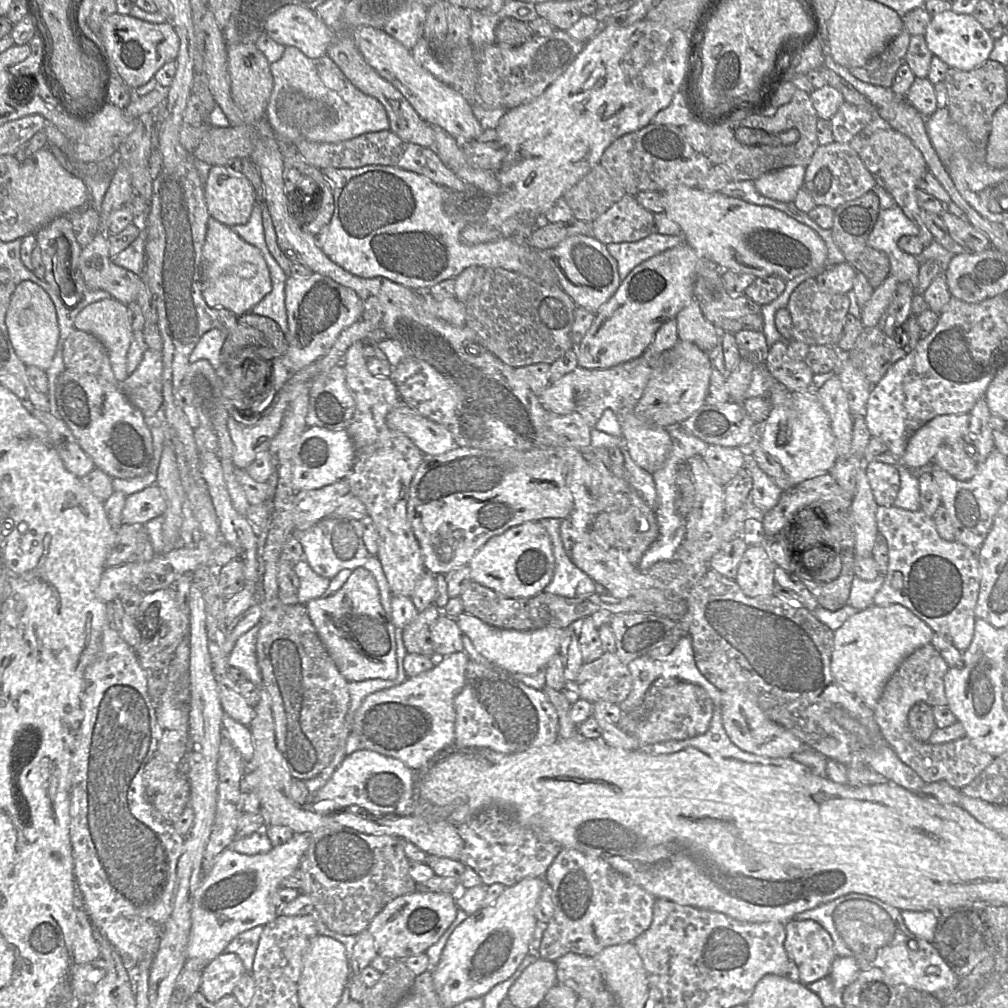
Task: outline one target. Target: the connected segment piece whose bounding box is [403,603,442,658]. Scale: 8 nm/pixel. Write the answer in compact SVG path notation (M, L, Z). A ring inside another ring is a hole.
M433 603L424 611L418 612L417 616L403 629L403 643L407 653L430 658L435 654L431 631L441 611Z

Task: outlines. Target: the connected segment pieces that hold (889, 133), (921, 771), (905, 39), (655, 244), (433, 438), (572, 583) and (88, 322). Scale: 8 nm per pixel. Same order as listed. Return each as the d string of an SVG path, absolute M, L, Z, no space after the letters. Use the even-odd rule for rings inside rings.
M889 128L877 130L872 135L867 136L858 153L867 169L884 181L885 189L895 199L897 206L917 225L919 228L918 236L924 247L928 247L934 241L934 238L920 217L921 207L917 198L919 182L927 171L927 166L920 150L912 143L910 138Z
M931 643L918 648L890 677L873 713L882 737L898 758L925 783L947 782L960 790L975 779L995 758L978 750L967 736L944 744L921 742L914 737L908 724L908 712L916 703L924 702L931 707L947 706L944 676L948 669L946 661Z
M904 27L882 53L871 58L862 67L850 68L849 72L863 82L891 88L899 67L905 63L910 37Z
M653 231L636 242L610 243L606 248L616 260L619 277L623 280L642 262L682 243L685 243L682 233L663 235Z
M403 401L387 414L386 423L406 435L424 455L440 455L458 447L449 429L418 414Z
M545 518L539 521L550 536L555 559L553 578L544 591L573 598L577 596L577 585L588 575L580 570L567 555L560 535L561 521L559 518Z
M104 299L84 308L74 321L74 328L93 335L108 352L110 365L116 380L121 383L127 375L126 357L133 333L127 305L116 299Z

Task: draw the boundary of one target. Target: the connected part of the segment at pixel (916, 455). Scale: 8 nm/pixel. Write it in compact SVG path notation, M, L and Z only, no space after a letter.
M969 413L939 415L931 419L909 438L900 457L902 464L912 471L930 464L939 447L949 438L964 438L971 454L969 421Z

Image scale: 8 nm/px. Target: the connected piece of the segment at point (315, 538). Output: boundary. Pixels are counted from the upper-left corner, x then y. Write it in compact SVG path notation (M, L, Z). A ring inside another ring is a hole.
M330 515L306 530L295 529L293 537L301 543L305 560L313 571L331 580L322 597L326 598L335 594L345 584L353 570L364 568L375 578L381 604L385 612L392 616L391 597L393 594L377 555L371 555L364 545L360 521L339 515Z

